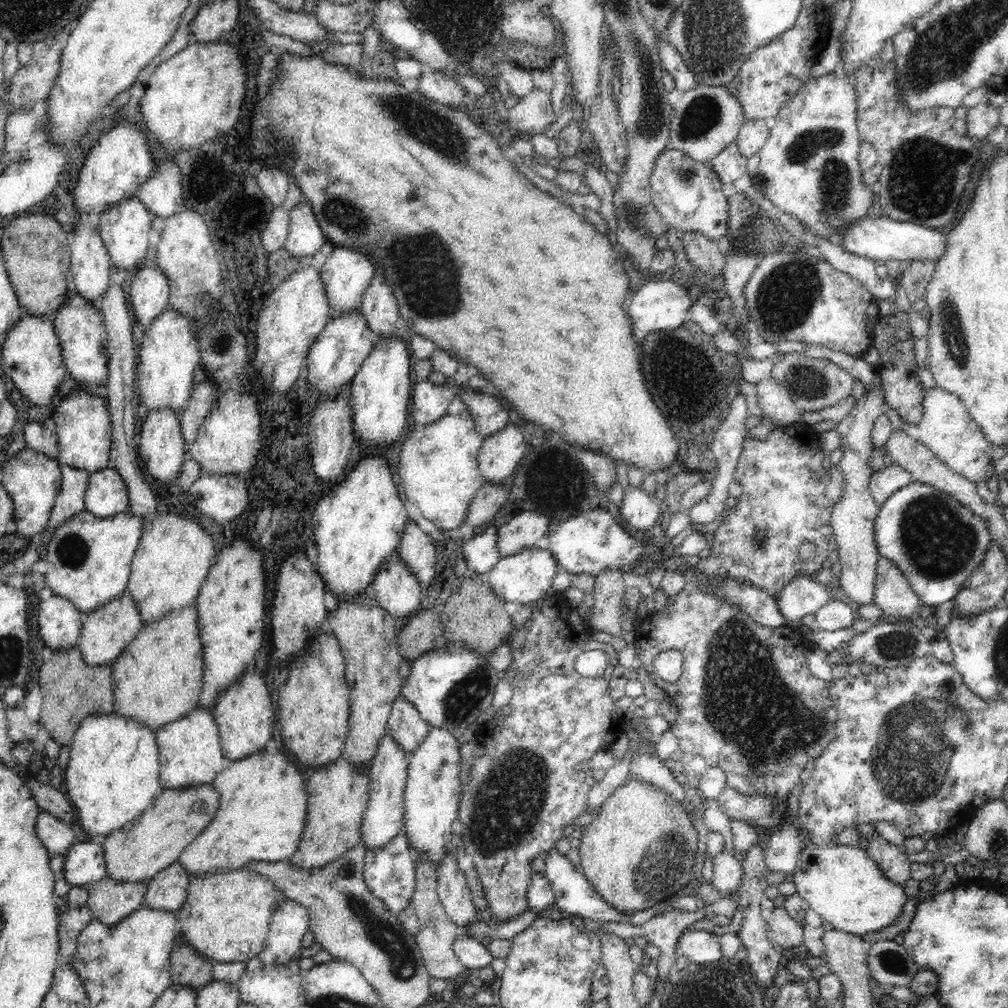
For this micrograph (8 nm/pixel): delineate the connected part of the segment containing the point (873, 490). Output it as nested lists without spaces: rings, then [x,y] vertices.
[[[890,464],[884,470],[870,476],[868,489],[874,500],[881,504],[897,490],[912,482],[911,474],[900,465]]]

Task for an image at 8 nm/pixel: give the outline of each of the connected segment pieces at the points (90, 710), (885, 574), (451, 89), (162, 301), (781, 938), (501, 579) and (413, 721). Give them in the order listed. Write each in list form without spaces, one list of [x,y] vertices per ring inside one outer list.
[[[79,648],[54,652],[40,669],[43,702],[39,724],[48,730],[58,744],[71,746],[74,733],[86,718],[113,713],[112,676],[113,665],[90,667],[86,665]]]
[[[879,557],[873,602],[884,615],[898,619],[912,618],[922,606],[908,579],[887,558]]]
[[[427,69],[420,73],[419,90],[426,97],[452,108],[461,108],[466,103],[466,94],[462,87],[440,71]]]
[[[156,265],[140,266],[130,283],[127,302],[134,311],[135,320],[148,328],[169,308],[168,277]]]
[[[782,906],[775,908],[767,918],[768,939],[782,949],[791,949],[803,944],[803,929]]]
[[[534,546],[528,550],[520,550],[516,554],[504,556],[492,570],[484,574],[482,579],[491,586],[493,593],[505,602],[530,605],[551,593],[551,584],[558,570],[560,569],[550,550],[538,549]]]
[[[401,694],[392,704],[387,731],[391,738],[408,756],[418,748],[420,742],[431,732],[431,727],[420,717],[413,704],[410,704]]]

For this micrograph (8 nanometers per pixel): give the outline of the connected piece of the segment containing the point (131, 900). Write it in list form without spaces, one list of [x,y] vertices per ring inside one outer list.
[[[104,876],[102,880],[89,886],[86,906],[94,919],[112,926],[142,906],[146,891],[146,880],[116,882],[109,876]]]

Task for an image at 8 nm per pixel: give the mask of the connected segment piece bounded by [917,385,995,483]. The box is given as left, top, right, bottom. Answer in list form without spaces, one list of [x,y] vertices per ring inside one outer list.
[[[940,385],[925,389],[921,420],[922,434],[917,440],[926,445],[938,460],[973,483],[981,480],[988,482],[995,469],[992,463],[992,445],[981,433],[958,395],[948,393]]]

